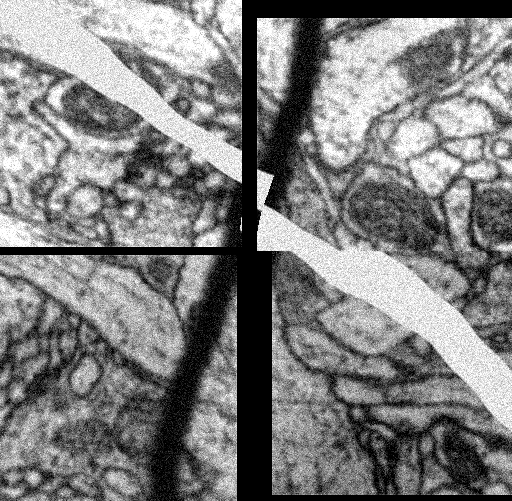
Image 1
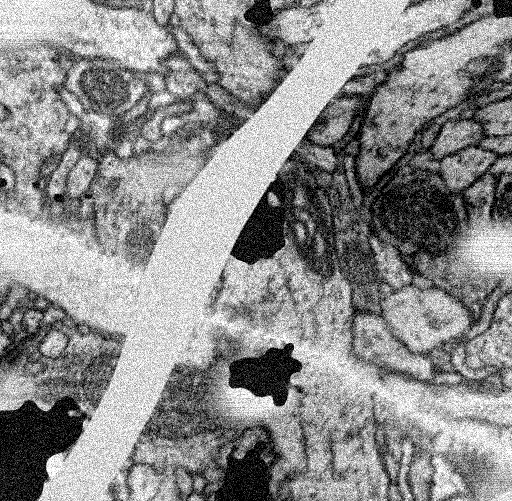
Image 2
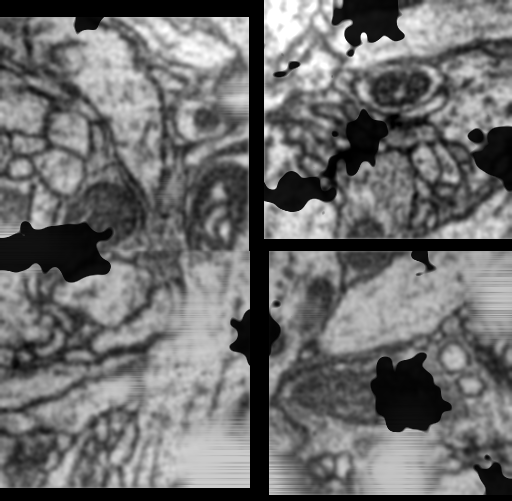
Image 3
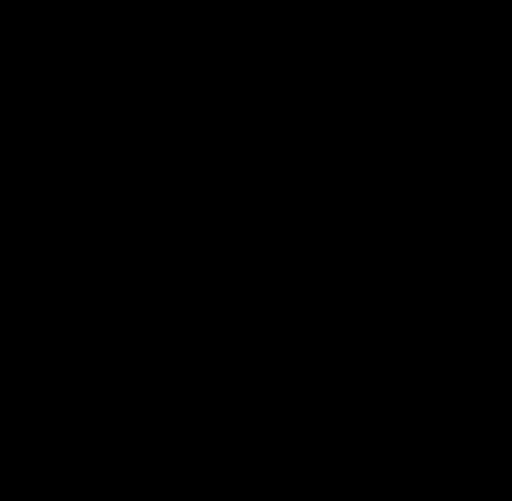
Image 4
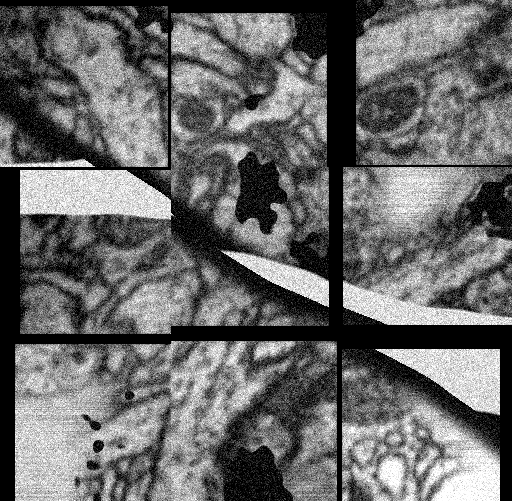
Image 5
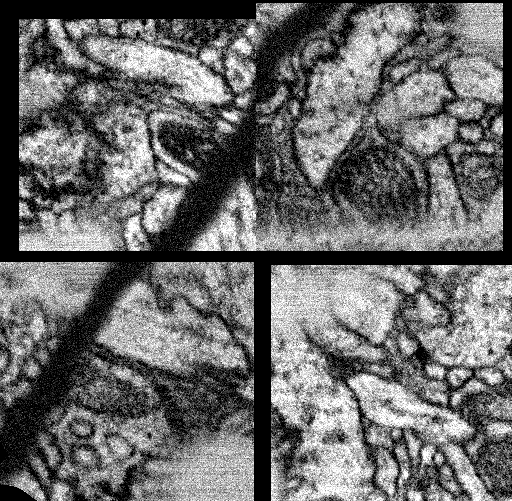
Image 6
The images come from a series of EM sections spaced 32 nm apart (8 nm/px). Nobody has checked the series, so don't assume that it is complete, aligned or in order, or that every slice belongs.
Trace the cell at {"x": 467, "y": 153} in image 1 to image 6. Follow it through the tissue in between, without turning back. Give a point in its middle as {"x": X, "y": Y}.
{"x": 472, "y": 111}

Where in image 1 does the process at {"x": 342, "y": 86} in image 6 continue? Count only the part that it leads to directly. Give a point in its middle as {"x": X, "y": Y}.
{"x": 376, "y": 65}

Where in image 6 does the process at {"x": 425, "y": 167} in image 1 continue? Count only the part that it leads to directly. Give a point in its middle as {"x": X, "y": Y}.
{"x": 423, "y": 138}

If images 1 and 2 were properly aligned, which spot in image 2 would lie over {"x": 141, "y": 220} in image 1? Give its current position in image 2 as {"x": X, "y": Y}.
{"x": 120, "y": 194}

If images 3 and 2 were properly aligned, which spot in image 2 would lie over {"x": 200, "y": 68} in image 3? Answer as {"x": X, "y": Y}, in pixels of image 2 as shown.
{"x": 293, "y": 47}

